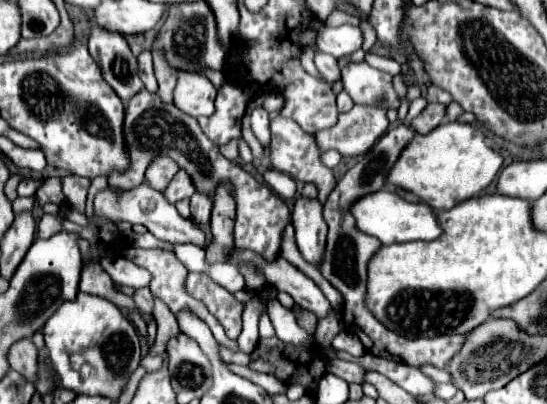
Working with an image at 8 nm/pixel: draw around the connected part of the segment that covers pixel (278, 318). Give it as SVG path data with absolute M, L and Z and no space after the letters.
M276 298L266 302L268 306L268 316L272 320L272 326L276 330L276 336L284 342L292 342L292 344L300 344L300 342L310 342L314 344L314 336L312 334L304 334L304 330L300 330L300 326L296 326L296 318L292 314L292 310L284 308Z

